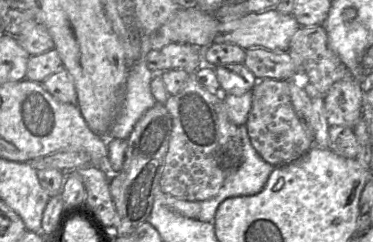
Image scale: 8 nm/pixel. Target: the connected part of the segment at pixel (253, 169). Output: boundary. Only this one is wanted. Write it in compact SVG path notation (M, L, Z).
M246 125L239 126L243 160L236 171L229 175L218 193L200 202L198 220L213 222L218 206L233 196L254 195L262 190L275 166L266 162L252 145Z

